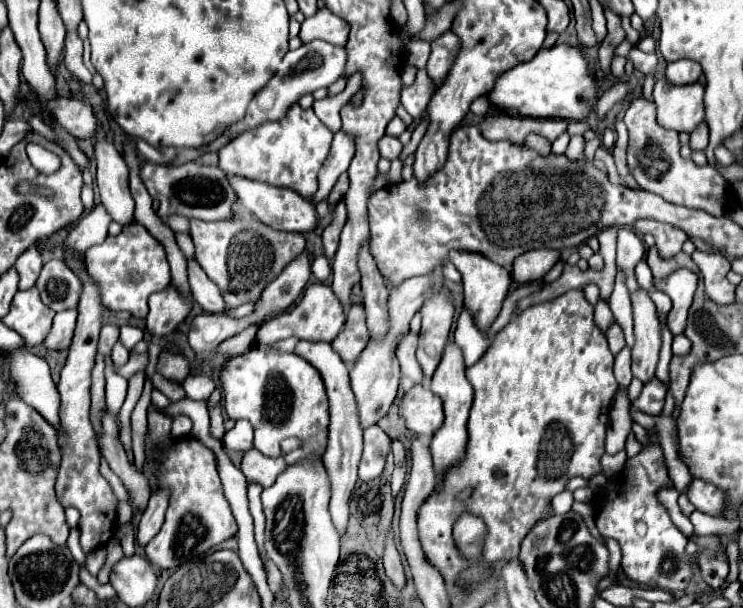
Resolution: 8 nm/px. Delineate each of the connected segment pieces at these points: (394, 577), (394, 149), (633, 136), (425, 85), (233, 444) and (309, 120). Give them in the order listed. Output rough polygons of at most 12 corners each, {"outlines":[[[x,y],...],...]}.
{"outlines":[[[393,536],[387,538],[383,556],[387,578],[399,590],[405,586],[399,552]],[[383,136],[379,152],[387,160],[395,160],[401,154],[403,144],[399,138]],[[655,104],[625,112],[627,164],[641,190],[723,216],[727,180],[679,154]],[[425,68],[415,82],[401,90],[401,104],[413,118],[421,118],[435,82]],[[237,420],[225,432],[227,450],[253,448],[253,428],[247,420]],[[313,108],[247,130],[217,152],[227,176],[317,192],[333,132]]]}

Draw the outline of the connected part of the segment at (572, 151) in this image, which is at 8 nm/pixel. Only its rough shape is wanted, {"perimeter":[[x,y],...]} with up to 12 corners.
{"perimeter":[[571,136],[565,152],[570,160],[584,156],[585,139]]}

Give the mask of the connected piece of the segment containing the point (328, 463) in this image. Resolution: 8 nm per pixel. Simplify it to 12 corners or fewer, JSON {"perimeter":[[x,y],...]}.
{"perimeter":[[299,340],[329,396],[329,512],[347,526],[363,430],[349,370],[327,342]]}

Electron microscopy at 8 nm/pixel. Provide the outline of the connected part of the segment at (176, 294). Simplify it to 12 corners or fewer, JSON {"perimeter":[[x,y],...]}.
{"perimeter":[[169,284],[149,296],[147,330],[165,336],[193,300]]}

